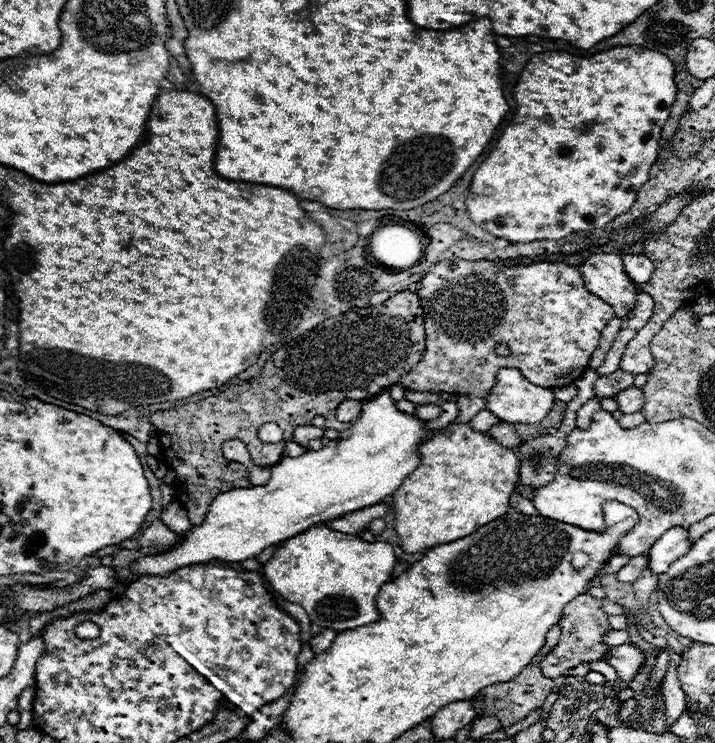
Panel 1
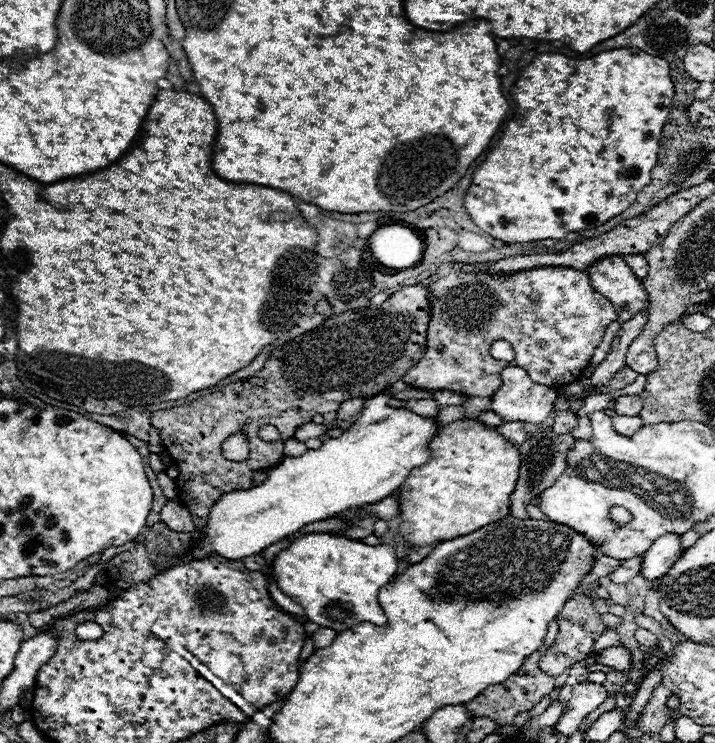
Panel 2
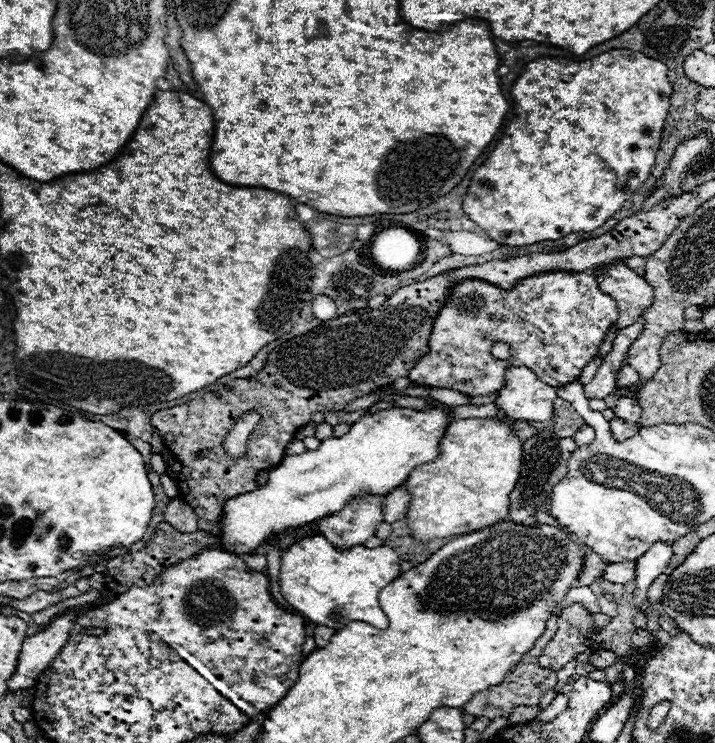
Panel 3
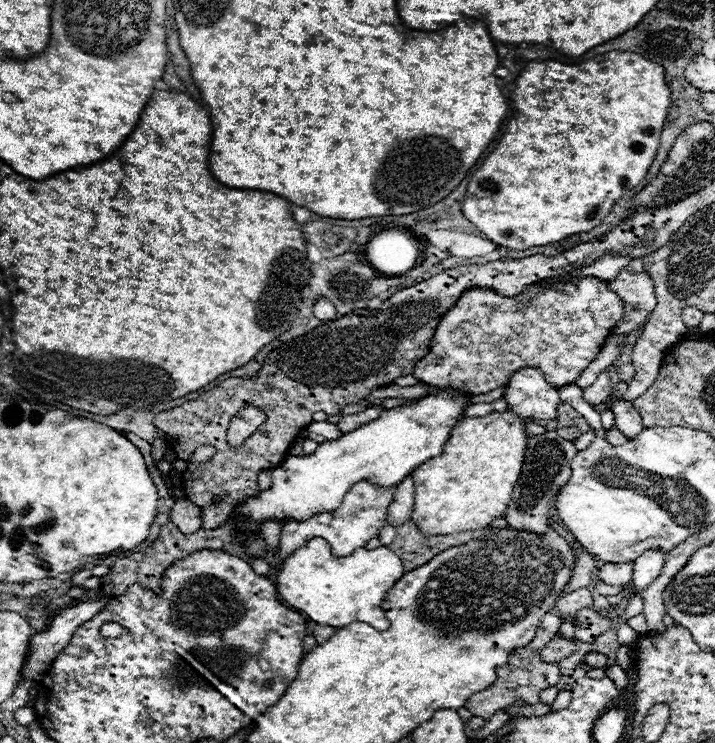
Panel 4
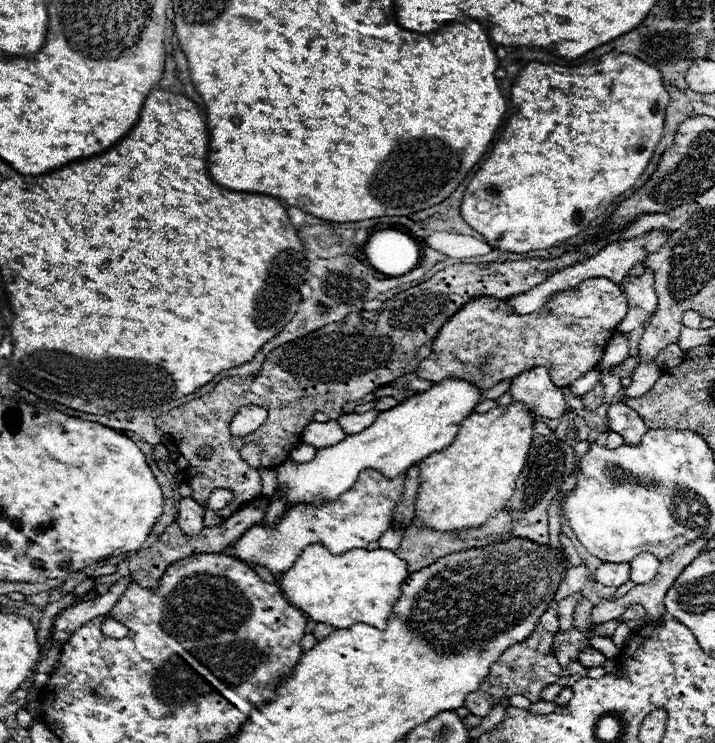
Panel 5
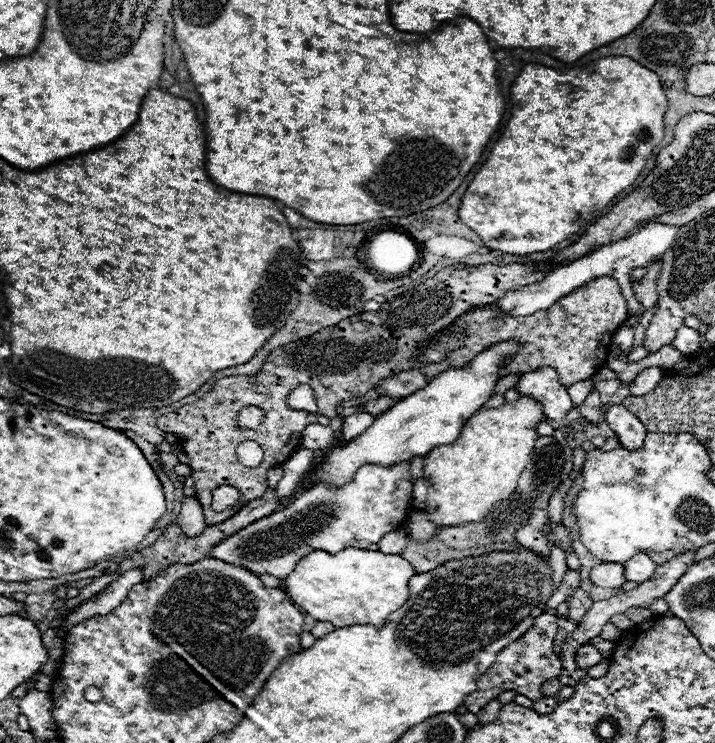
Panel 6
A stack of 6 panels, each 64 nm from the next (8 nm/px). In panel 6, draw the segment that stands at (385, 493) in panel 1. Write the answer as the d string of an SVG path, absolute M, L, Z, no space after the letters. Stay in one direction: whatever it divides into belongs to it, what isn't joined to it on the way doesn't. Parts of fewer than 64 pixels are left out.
M506 340L496 346L482 350L478 356L470 360L464 368L450 368L448 372L438 374L434 380L428 382L426 388L406 396L380 416L376 416L374 424L350 440L346 446L330 452L324 464L308 478L306 486L316 480L324 480L332 486L342 486L344 482L352 480L354 472L362 464L384 464L392 466L404 460L412 460L414 456L426 456L430 450L442 444L450 444L458 438L462 426L474 416L484 402L488 402L494 394L494 388L500 380L500 368L504 366L508 356L518 352L516 340Z

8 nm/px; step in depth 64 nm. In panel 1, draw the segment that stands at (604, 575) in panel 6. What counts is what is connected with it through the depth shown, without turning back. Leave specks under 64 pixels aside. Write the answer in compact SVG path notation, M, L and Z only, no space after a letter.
M646 554L634 556L634 558L630 558L630 562L628 562L626 566L622 566L622 568L616 572L616 580L618 580L618 582L634 582L634 580L646 570L646 566L648 566Z

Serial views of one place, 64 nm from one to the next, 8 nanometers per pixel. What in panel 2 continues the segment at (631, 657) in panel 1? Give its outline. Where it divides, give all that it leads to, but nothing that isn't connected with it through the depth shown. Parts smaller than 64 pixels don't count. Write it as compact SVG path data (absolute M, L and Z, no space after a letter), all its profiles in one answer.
M618 646L604 648L594 656L594 662L616 668L620 672L628 672L628 668L630 668L630 652L626 652L624 648L618 648Z

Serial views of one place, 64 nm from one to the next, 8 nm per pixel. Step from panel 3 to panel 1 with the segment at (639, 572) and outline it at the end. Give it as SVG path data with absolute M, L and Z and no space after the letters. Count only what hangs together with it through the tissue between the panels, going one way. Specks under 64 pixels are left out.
M670 528L664 536L652 544L648 552L648 568L652 574L664 574L674 560L684 556L690 550L692 542L688 542L688 530L684 528Z

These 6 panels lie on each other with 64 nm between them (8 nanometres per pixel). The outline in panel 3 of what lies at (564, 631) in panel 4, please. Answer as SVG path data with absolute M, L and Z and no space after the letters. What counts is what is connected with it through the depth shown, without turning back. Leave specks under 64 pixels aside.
M580 586L580 588L570 588L568 594L564 596L564 600L558 604L558 610L562 608L568 608L572 604L582 604L586 606L590 612L600 612L600 606L596 602L596 596L594 592L588 588L588 586Z

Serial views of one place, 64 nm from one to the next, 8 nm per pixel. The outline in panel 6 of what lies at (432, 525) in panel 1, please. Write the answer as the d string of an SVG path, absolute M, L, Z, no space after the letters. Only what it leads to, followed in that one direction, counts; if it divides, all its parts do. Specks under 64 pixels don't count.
M528 396L506 402L500 408L482 408L462 428L454 444L444 444L428 452L424 462L424 478L428 478L432 492L424 510L434 524L458 526L464 522L482 520L494 504L508 498L518 484L518 478L538 438L536 426L544 420L540 402Z

